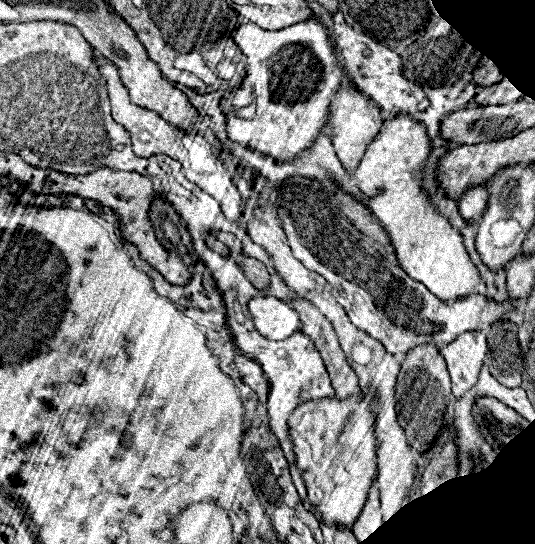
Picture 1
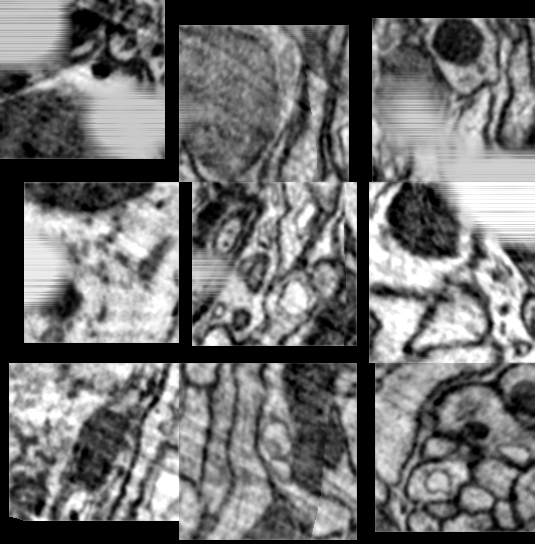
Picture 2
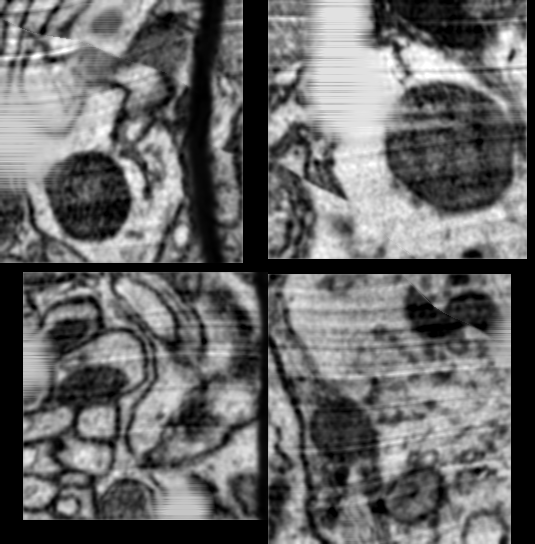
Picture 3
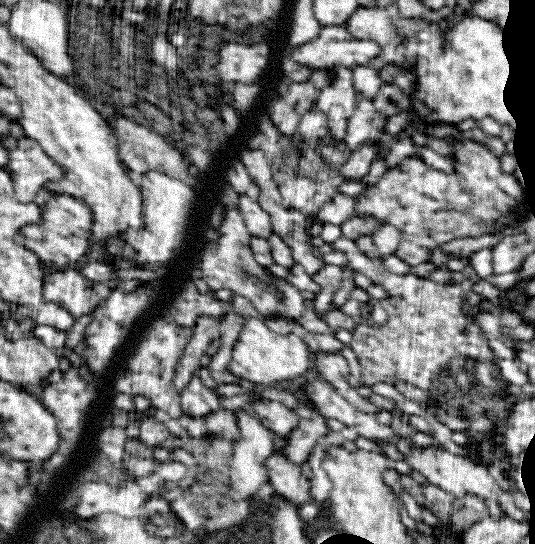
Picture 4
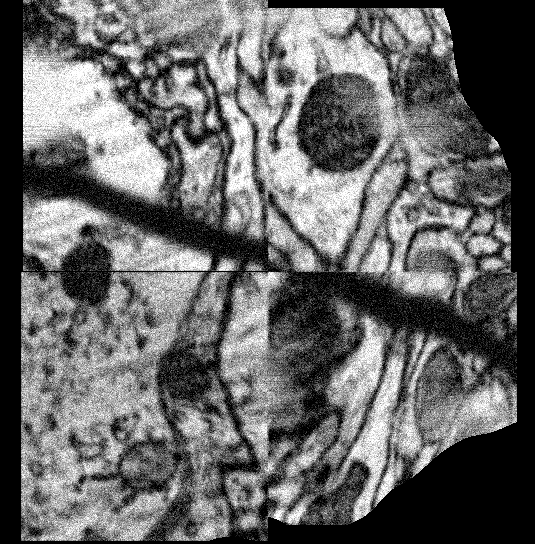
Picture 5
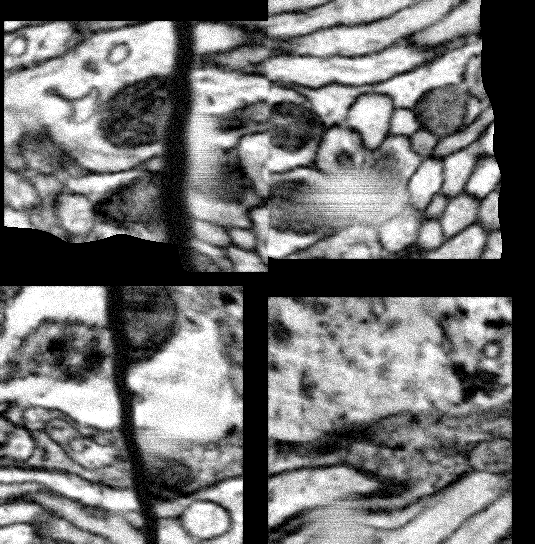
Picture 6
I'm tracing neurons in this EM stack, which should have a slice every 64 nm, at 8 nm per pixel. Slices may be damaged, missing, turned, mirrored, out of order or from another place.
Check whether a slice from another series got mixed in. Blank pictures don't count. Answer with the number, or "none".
4

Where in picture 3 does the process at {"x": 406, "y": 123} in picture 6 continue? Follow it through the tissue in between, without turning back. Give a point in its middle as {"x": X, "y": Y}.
{"x": 93, "y": 459}

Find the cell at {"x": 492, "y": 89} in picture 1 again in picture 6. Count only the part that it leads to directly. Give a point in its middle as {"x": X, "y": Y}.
{"x": 214, "y": 235}

